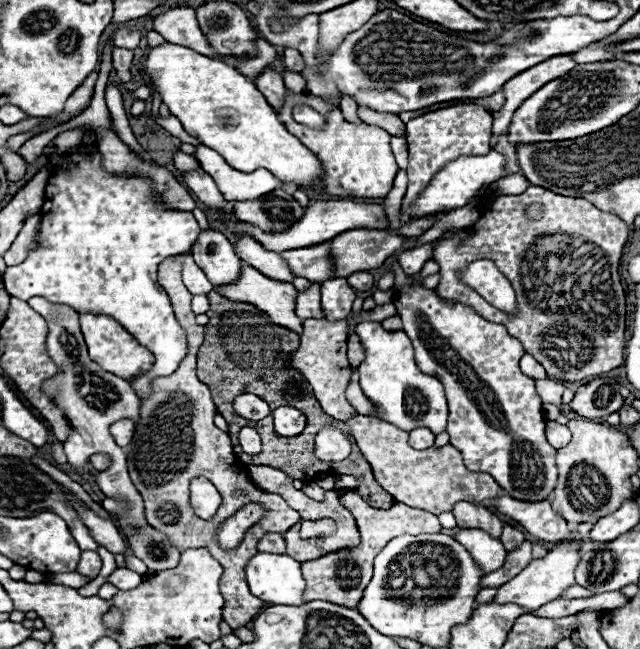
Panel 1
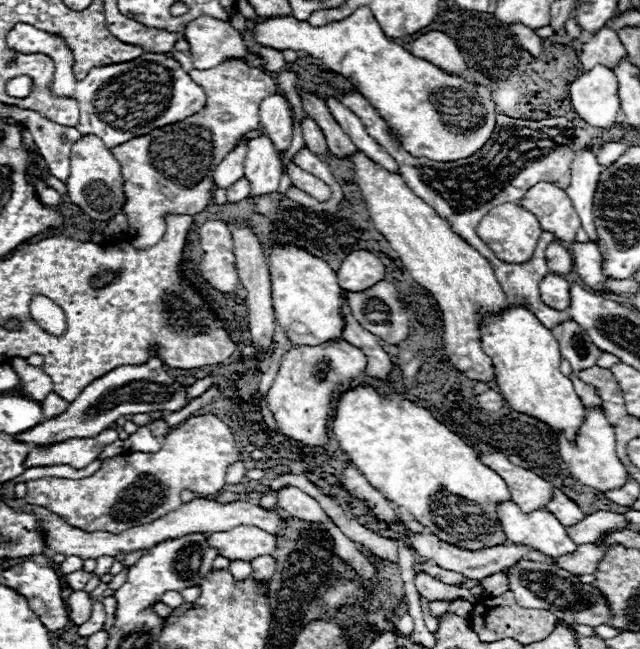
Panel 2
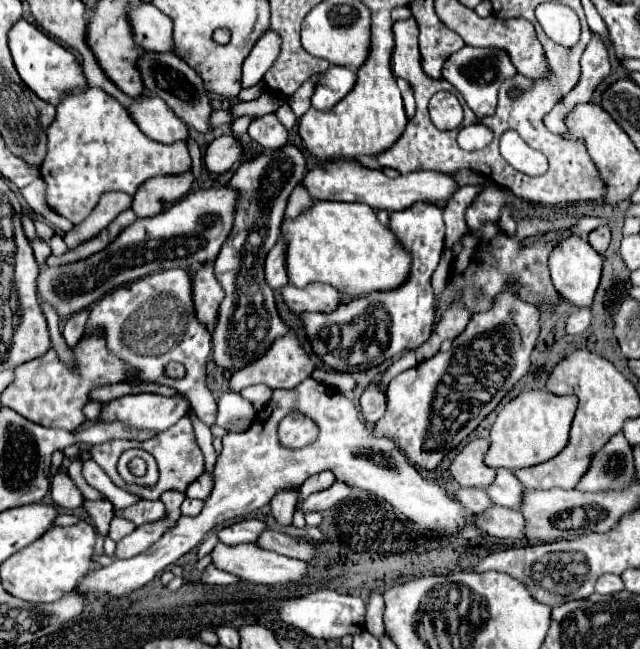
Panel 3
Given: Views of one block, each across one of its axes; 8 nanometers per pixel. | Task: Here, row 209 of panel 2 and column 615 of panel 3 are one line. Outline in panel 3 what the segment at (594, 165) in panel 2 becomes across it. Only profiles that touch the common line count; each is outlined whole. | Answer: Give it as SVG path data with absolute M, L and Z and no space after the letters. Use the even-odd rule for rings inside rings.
M604 574L604 576L598 578L598 582L596 582L596 592L598 592L598 594L616 594L616 592L620 592L620 590L624 590L624 582L622 582L622 578L616 576L616 574Z

